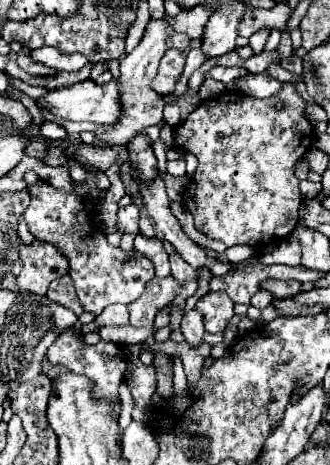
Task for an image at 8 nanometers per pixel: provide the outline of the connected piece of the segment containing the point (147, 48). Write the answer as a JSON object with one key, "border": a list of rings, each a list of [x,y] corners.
{"border":[[[151,20],[145,28],[145,34],[139,42],[139,46],[119,62],[119,82],[121,82],[121,122],[115,122],[113,126],[99,126],[95,130],[95,148],[107,148],[107,146],[125,146],[137,132],[143,132],[147,126],[155,126],[163,120],[163,108],[165,100],[151,90],[151,80],[157,74],[159,60],[163,58],[167,46],[165,40],[173,32],[173,28],[165,20]]]}

